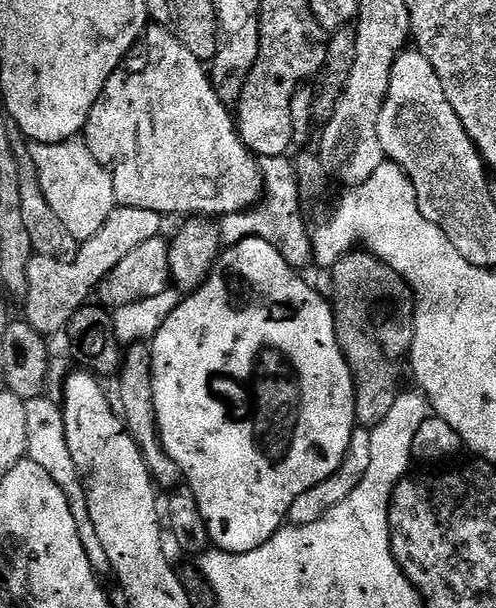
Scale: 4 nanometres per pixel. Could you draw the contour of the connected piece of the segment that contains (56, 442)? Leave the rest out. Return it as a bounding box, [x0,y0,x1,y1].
[26,398,111,578]

